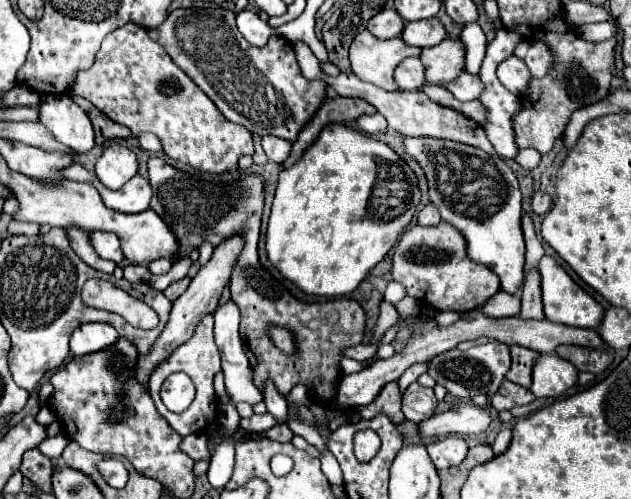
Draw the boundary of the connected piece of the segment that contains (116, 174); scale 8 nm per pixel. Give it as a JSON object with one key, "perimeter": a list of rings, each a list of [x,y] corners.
{"perimeter":[[[114,143],[106,147],[102,157],[96,161],[94,171],[108,189],[120,189],[132,175],[136,175],[138,161],[128,147]]]}

